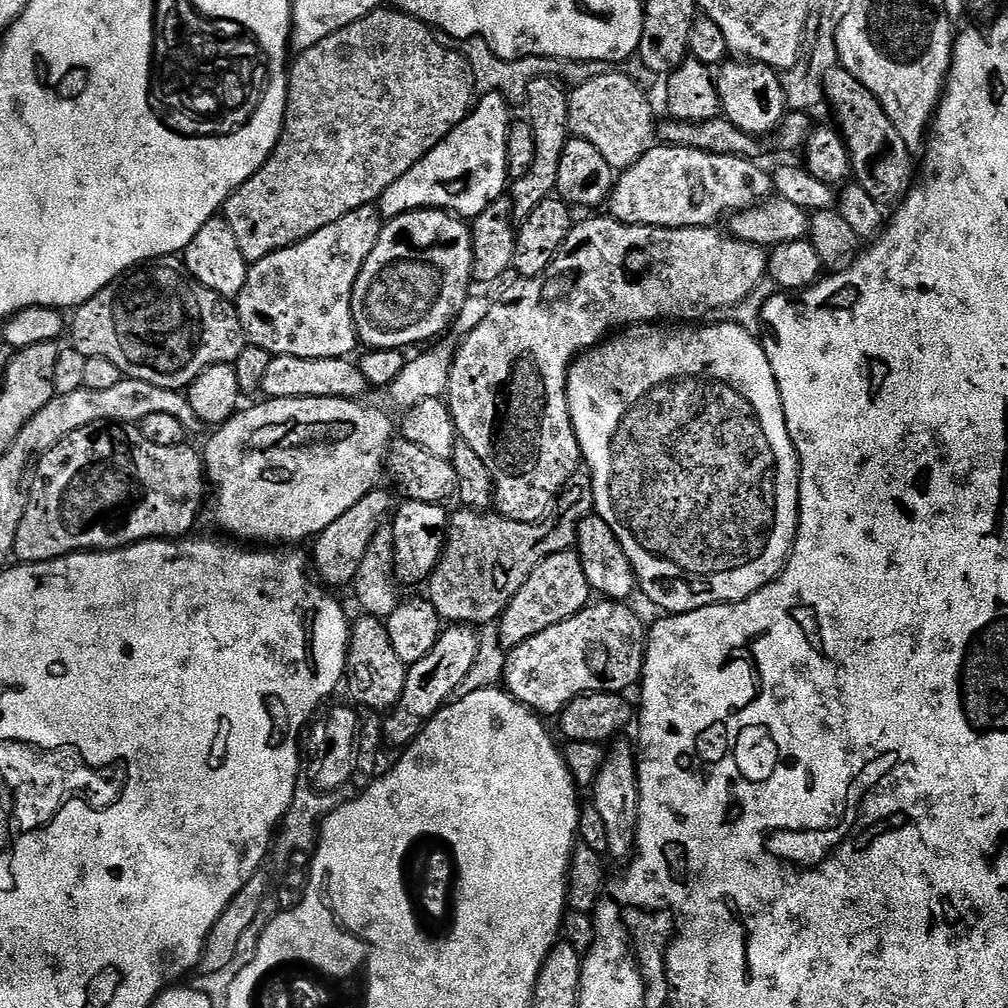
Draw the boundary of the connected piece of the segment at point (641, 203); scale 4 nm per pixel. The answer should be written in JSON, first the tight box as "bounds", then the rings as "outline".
{"bounds":[606,146,773,228],"outline":[[[654,146],[634,166],[617,175],[606,201],[606,212],[613,220],[634,226],[706,228],[773,195],[771,175],[760,166],[757,161],[737,156]]]}

